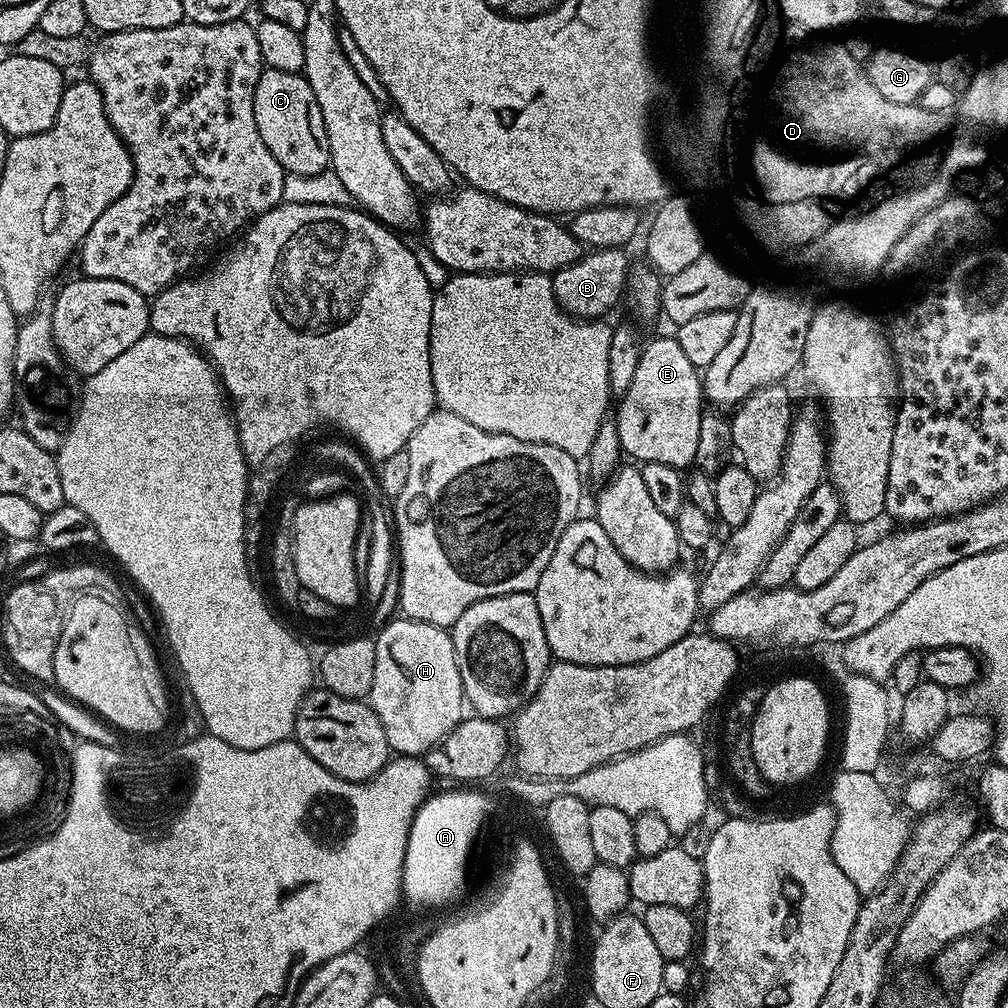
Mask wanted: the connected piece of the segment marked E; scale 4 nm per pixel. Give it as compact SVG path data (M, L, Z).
M664 336L661 340L652 340L647 345L646 343L640 349L640 357L638 358L637 370L634 371L634 378L631 379L630 388L626 390L623 396L619 397L618 405L614 408L614 421L617 426L618 438L620 439L620 451L625 457L633 456L634 459L640 460L641 465L649 464L650 462L662 462L671 468L681 470L687 469L687 464L691 465L698 454L698 426L700 425L700 415L706 411L706 401L704 399L704 391L702 389L702 376L695 366L686 358L682 348L678 346L678 342L671 336Z

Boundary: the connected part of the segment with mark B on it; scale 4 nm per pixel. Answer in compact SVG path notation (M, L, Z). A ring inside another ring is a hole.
M619 248L588 250L570 266L551 273L554 298L560 309L579 321L599 320L607 317L607 312L619 302L620 295L625 295L626 292L626 283L630 278L626 252Z

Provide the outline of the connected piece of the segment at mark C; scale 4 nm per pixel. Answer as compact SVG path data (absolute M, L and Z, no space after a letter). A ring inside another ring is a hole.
M265 68L254 90L254 122L258 122L258 134L266 142L266 150L278 158L285 173L293 176L309 176L329 171L332 155L326 134L326 122L322 122L322 110L310 82L303 74Z

